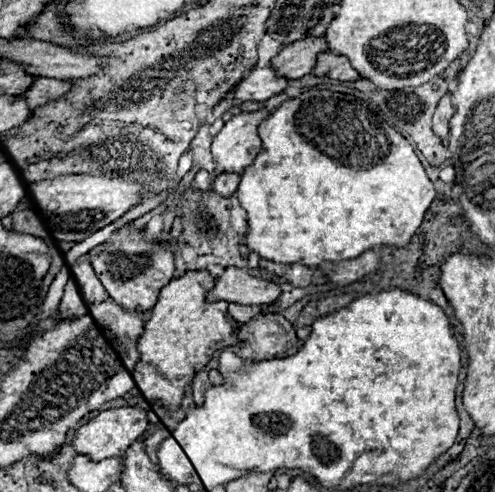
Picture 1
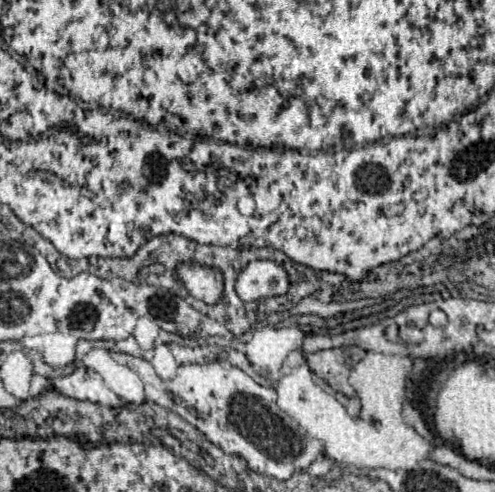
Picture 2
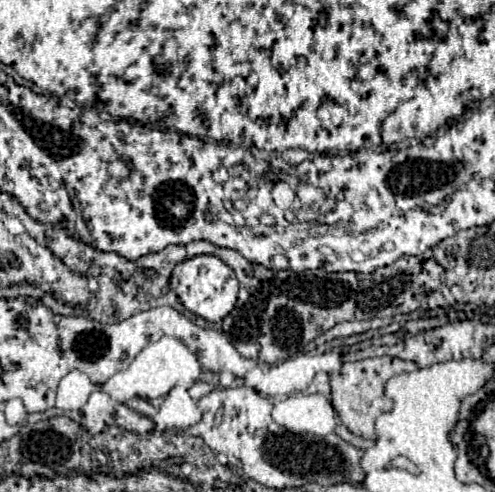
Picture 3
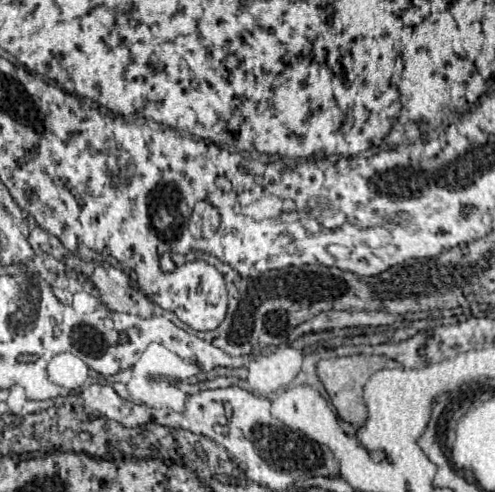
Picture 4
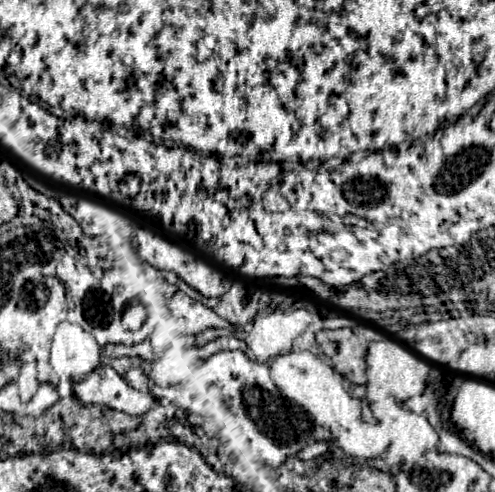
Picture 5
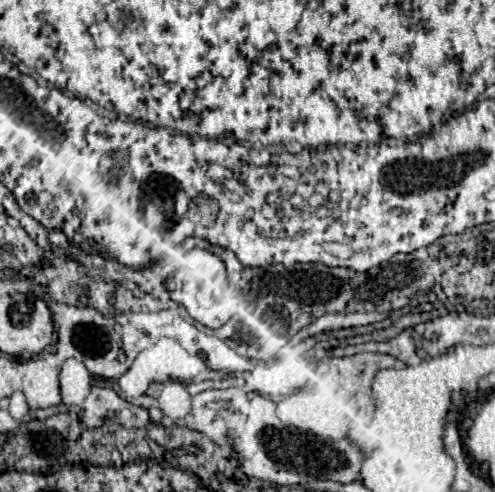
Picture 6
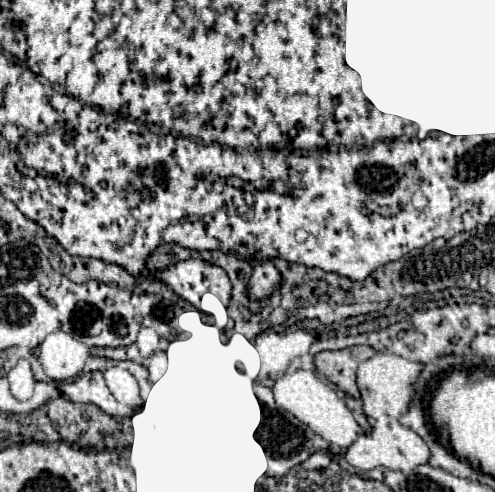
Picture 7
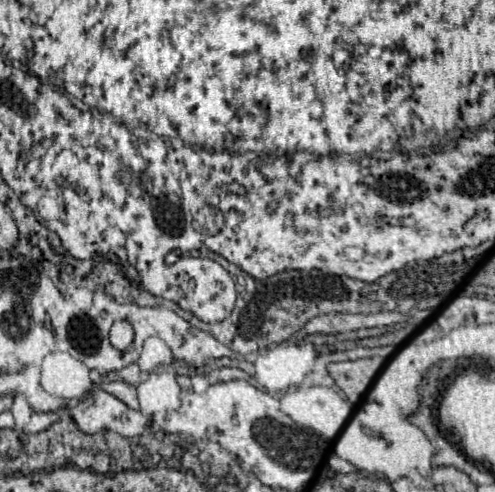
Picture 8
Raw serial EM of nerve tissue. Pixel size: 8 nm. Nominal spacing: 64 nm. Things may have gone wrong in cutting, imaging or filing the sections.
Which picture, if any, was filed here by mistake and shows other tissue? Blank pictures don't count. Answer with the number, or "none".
1

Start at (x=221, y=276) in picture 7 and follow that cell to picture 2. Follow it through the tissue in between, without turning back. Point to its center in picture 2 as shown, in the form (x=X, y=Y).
(x=206, y=284)

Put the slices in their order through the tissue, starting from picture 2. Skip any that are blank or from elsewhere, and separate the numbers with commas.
2, 7, 5, 8, 4, 6, 3

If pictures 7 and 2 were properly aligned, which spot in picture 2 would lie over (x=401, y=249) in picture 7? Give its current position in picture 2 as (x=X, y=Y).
(x=397, y=248)

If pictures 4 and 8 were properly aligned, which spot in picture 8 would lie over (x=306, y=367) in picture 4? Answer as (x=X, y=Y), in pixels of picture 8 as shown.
(x=319, y=372)

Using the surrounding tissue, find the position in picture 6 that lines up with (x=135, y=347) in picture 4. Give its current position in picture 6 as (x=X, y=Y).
(x=139, y=340)

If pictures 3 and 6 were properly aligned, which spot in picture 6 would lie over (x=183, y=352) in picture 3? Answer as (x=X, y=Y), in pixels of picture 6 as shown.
(x=184, y=357)

